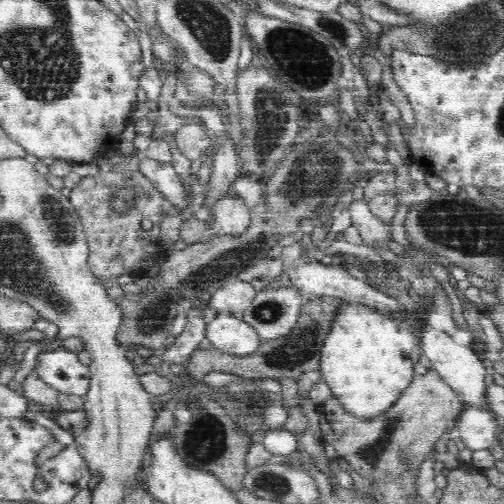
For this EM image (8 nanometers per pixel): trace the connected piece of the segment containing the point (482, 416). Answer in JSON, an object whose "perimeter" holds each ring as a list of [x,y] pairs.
{"perimeter":[[[466,407],[456,422],[455,433],[473,452],[486,450],[498,441],[498,420],[487,411]]]}

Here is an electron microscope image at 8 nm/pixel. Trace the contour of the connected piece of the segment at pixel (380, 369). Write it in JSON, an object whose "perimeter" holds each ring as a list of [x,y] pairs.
{"perimeter":[[[344,301],[320,351],[319,368],[321,381],[332,390],[333,399],[349,415],[357,419],[373,419],[391,408],[397,399],[408,389],[415,376],[414,365],[421,355],[419,330],[427,323],[432,323],[432,313],[425,311],[420,317],[415,309],[405,308],[398,318],[380,314],[373,308]]]}

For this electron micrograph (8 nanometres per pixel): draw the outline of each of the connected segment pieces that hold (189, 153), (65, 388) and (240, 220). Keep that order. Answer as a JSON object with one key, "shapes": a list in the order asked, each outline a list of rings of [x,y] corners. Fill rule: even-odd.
{"shapes":[[[[190,121],[182,125],[174,134],[177,149],[190,160],[201,158],[211,145],[208,129],[203,123]]],[[[61,346],[38,355],[34,372],[54,389],[73,396],[88,394],[90,368],[78,360],[77,353]]],[[[224,196],[212,204],[214,225],[228,235],[241,235],[250,224],[251,211],[242,197]]]]}

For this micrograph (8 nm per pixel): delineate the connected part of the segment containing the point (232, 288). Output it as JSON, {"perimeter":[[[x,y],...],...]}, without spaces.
{"perimeter":[[[237,279],[232,284],[212,290],[207,307],[218,313],[228,311],[233,315],[241,315],[254,300],[257,291],[247,281]]]}

